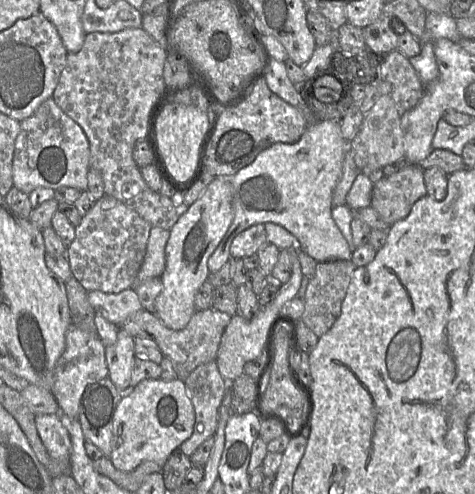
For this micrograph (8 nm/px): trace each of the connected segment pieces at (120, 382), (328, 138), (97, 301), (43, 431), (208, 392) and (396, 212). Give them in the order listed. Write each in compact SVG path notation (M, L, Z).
M119 329L116 342L105 347L108 378L124 397L131 393L133 387L129 387L134 353L134 338L127 332Z
M317 121L309 124L299 141L293 144L275 143L259 153L255 160L231 177L234 219L220 244L208 259L210 273L219 271L230 261L230 247L234 238L249 227L274 223L284 227L298 240L298 248L319 262L351 260L352 251L332 217L332 196L342 177L345 155L350 149L340 128L341 121Z
M132 288L117 294L89 291L87 298L94 311L114 325L121 325L129 317L143 310L135 289Z
M35 415L34 421L47 453L54 459L70 458L71 441L68 431L61 423L60 415Z
M210 361L196 367L184 384L194 408L195 422L191 436L180 445L180 449L190 457L206 439L215 436L224 380L216 361Z
M407 164L396 173L384 175L373 185L371 207L388 224L407 217L420 198L427 195L424 169Z

